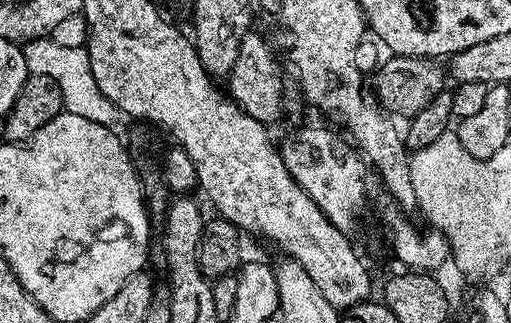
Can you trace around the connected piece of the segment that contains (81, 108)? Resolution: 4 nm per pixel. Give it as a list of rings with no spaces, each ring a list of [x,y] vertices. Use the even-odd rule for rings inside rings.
[[[49,39],[28,40],[24,45],[26,67],[31,74],[39,73],[42,77],[51,77],[53,84],[60,90],[65,108],[75,113],[75,118],[95,125],[113,126],[113,121],[120,117],[120,110],[113,101],[107,99],[98,86],[98,80],[90,69],[90,55],[85,48],[60,47],[60,43]]]

